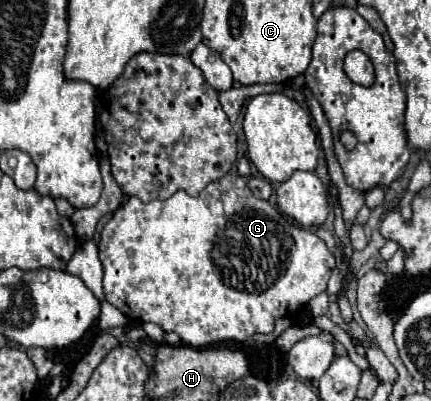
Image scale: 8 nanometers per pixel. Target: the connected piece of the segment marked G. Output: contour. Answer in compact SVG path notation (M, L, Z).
M225 174L223 178L219 178L215 182L215 188L219 188L223 192L221 202L223 202L223 214L215 216L211 214L209 206L205 204L205 194L201 196L189 196L185 190L175 192L171 198L167 200L151 200L151 202L141 202L135 196L129 196L129 200L125 200L119 210L113 214L113 218L107 222L107 226L101 232L101 240L99 240L99 258L105 270L105 278L103 278L103 292L105 292L105 300L111 302L117 310L121 310L125 316L133 318L133 320L141 320L141 322L155 322L159 324L165 332L175 332L179 334L179 338L183 340L183 344L189 344L193 348L203 348L203 346L211 346L211 344L219 344L219 342L247 342L253 334L257 332L273 332L273 326L279 318L289 316L293 312L297 312L299 308L307 306L311 298L315 298L317 294L327 290L327 280L335 268L335 258L329 252L329 248L325 246L325 242L311 230L301 228L297 224L291 224L291 218L283 216L279 210L275 210L267 200L259 200L251 194L251 190L247 188L247 182L243 176L239 174Z

